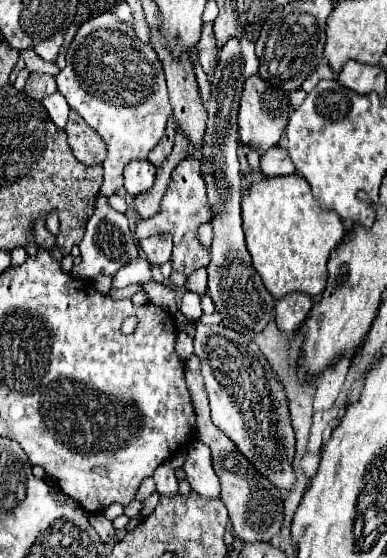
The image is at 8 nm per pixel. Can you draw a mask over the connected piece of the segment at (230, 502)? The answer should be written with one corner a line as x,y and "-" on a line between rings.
191,356
189,362
185,364
185,380
187,388
191,392
191,400
195,406
197,414
197,428
195,428
195,438
211,448
213,454
213,470
219,476
221,482
221,500
227,506
231,524
233,524
233,534
241,538
243,542
269,542
273,536
279,534
281,524
283,524
283,500
281,500
281,490
273,486
263,474
259,474
247,458
237,450
235,442
225,436
217,426
211,422
209,416
209,402
207,402
207,392
203,386
203,378
199,372
199,360
197,356

